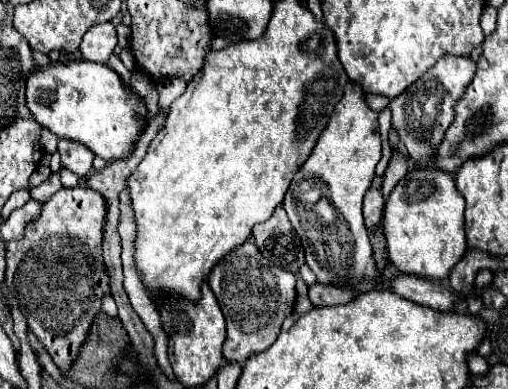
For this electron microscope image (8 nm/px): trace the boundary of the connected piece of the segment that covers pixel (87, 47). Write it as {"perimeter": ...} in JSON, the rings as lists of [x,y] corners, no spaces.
{"perimeter":[[[105,22],[105,24],[93,26],[91,30],[87,30],[87,34],[81,40],[79,52],[83,54],[85,60],[105,64],[109,56],[113,54],[115,46],[117,46],[115,26],[111,22]]]}

